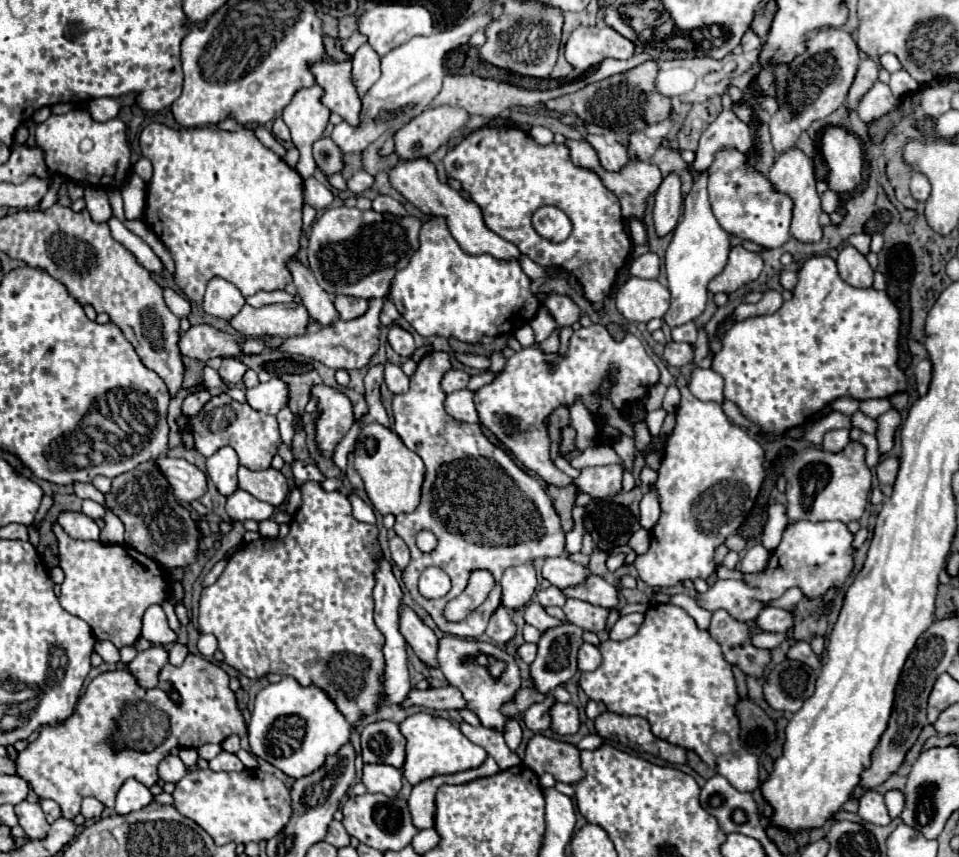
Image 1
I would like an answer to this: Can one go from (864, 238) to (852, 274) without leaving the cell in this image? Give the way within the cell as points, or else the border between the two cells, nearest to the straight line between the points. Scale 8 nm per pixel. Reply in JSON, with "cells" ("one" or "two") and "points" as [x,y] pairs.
{"cells":"two","points":[[849,244],[852,244],[856,249],[858,249],[858,251],[860,251],[860,253],[862,253],[862,255],[866,256]]}

